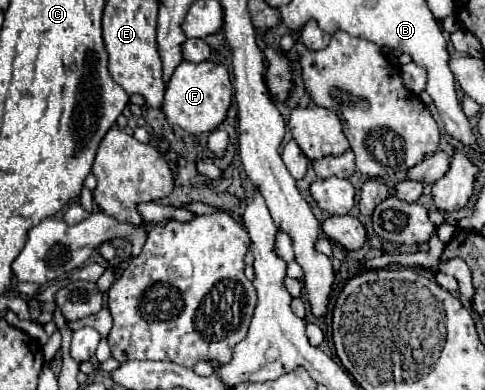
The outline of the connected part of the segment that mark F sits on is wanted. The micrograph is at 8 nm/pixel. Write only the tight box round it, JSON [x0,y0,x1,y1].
[161,60,233,134]

